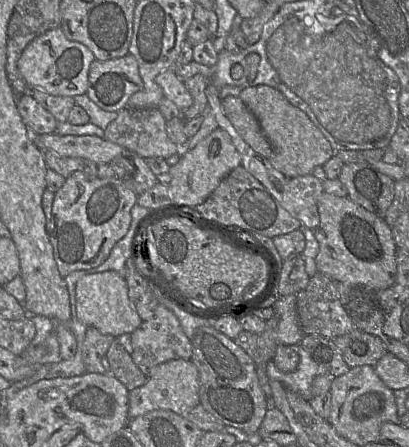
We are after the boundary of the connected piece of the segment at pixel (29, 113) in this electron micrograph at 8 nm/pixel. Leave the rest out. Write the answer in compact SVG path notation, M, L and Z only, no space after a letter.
M29 93L17 99L16 107L31 134L43 135L55 132L58 122Z

